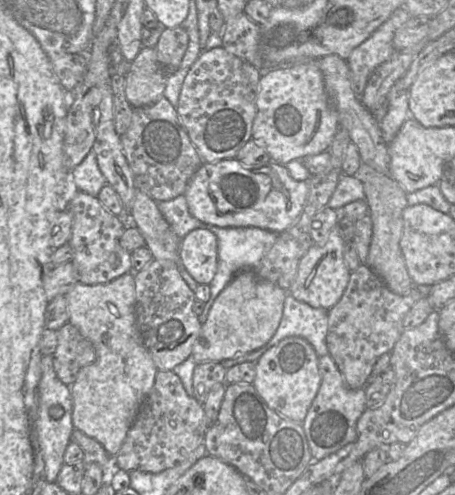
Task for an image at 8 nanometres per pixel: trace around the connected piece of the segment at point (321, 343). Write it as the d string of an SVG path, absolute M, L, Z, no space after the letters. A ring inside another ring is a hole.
M288 294L279 327L269 342L258 350L224 360L220 364L230 368L244 362L256 362L268 349L288 337L304 338L313 346L319 357L329 355L326 345L327 330L328 310L313 308Z

